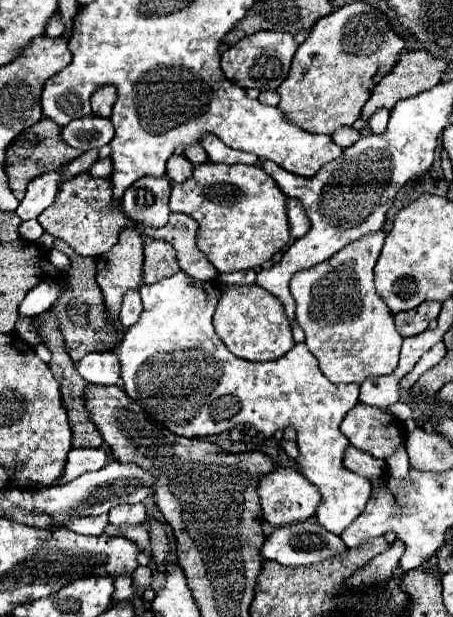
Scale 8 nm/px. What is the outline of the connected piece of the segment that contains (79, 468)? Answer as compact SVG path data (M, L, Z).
M71 449L65 473L59 483L69 483L91 469L101 469L107 463L107 455L103 449Z

